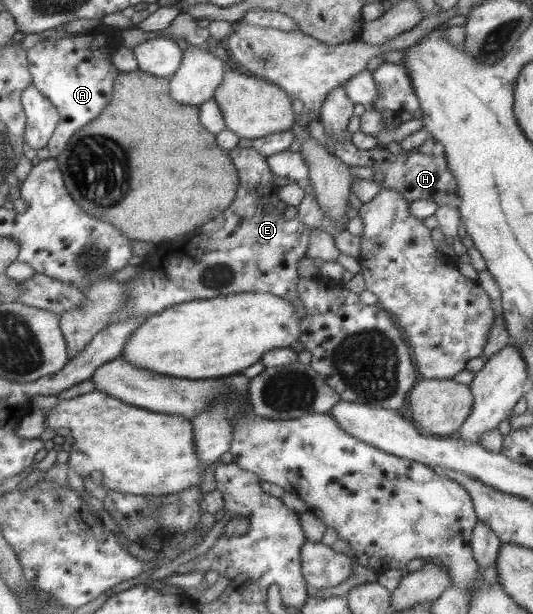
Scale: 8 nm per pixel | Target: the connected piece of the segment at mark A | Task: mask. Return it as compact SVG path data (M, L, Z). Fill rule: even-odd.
M94 27L86 33L67 35L63 39L46 38L26 51L33 86L53 102L59 113L57 127L45 145L50 158L55 158L65 148L73 133L98 117L109 102L112 80L120 72L111 62L112 53L121 45L117 38L111 33L102 33L102 27Z

